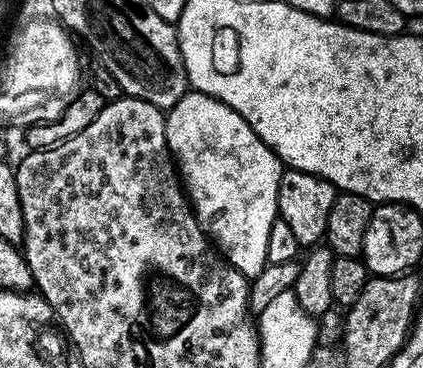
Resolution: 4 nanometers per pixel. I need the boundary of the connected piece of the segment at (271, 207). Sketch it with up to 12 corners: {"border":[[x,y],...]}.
{"border":[[189,91],[166,143],[208,240],[265,265],[282,162],[226,103]]}

